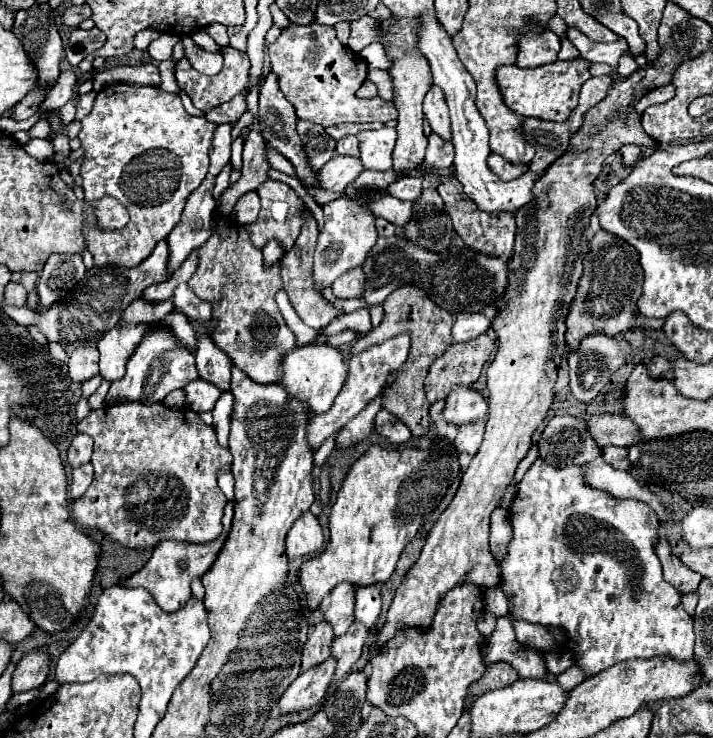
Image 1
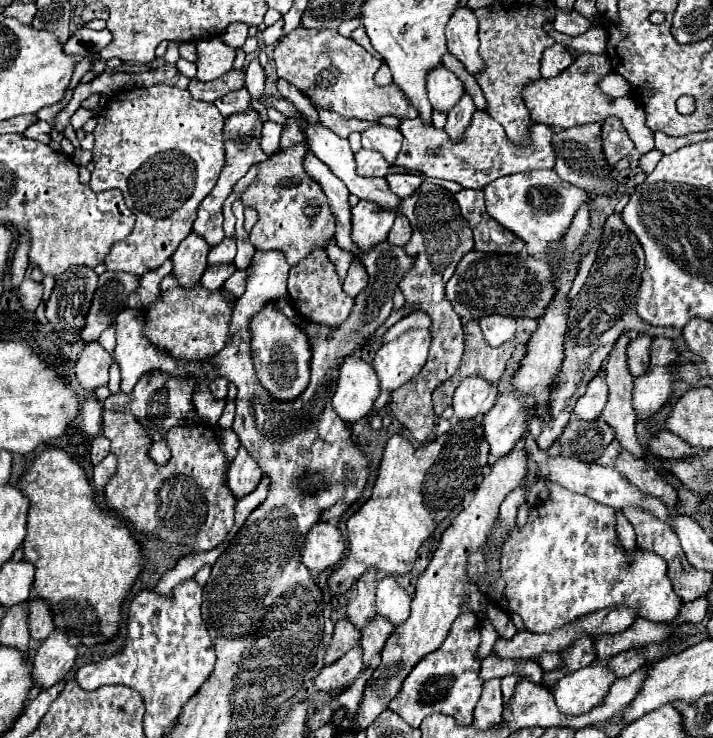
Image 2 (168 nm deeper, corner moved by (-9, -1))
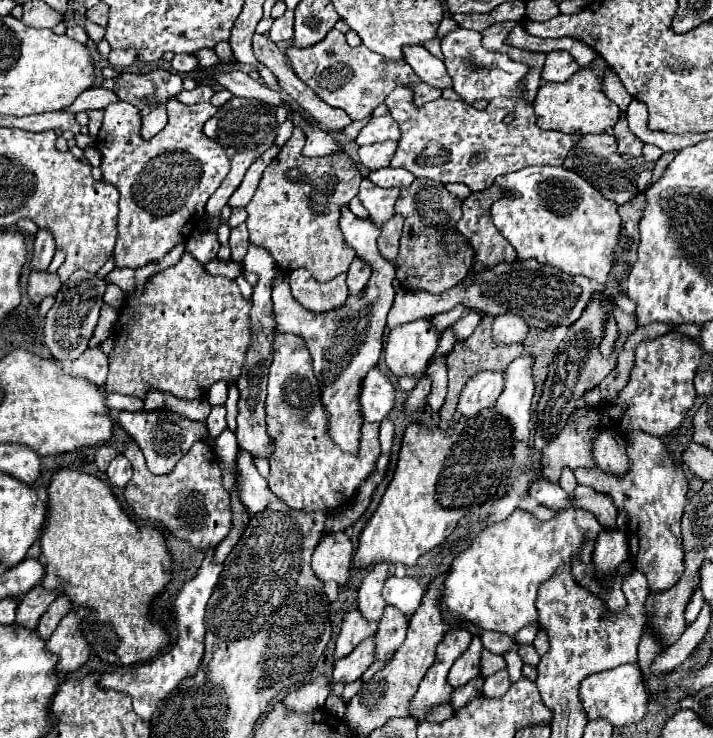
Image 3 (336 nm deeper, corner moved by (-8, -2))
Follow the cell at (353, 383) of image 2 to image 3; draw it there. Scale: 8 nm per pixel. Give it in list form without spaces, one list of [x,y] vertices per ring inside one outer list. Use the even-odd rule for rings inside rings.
[[[371,368],[363,378],[359,392],[359,406],[363,420],[381,422],[393,408],[393,400],[395,400],[395,386],[389,380],[389,376],[379,372],[377,368]]]

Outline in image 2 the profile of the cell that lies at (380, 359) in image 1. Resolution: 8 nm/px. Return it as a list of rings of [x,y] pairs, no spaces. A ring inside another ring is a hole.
[[[408,329],[398,339],[380,347],[372,367],[378,373],[382,389],[396,389],[420,373],[428,359],[432,335],[428,329]]]

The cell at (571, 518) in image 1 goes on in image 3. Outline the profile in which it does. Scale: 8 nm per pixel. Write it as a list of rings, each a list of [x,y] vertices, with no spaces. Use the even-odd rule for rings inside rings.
[[[517,508],[509,518],[483,528],[483,532],[479,532],[471,540],[469,548],[463,550],[453,560],[451,572],[445,578],[445,592],[443,592],[443,600],[445,600],[445,608],[447,608],[445,620],[449,620],[449,622],[469,620],[485,630],[505,632],[509,636],[515,636],[515,632],[523,626],[537,624],[539,612],[535,608],[535,600],[537,600],[539,584],[549,580],[559,566],[573,564],[573,560],[581,552],[583,544],[589,540],[597,540],[599,532],[601,532],[601,524],[597,522],[597,518],[583,508],[559,510],[547,522],[541,522],[541,520],[533,518],[533,514]]]

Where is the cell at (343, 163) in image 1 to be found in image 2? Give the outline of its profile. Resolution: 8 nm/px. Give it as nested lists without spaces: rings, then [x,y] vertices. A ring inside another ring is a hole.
[[[360,149],[356,153],[356,165],[358,165],[358,175],[374,175],[374,177],[384,177],[390,171],[390,163],[372,149]]]

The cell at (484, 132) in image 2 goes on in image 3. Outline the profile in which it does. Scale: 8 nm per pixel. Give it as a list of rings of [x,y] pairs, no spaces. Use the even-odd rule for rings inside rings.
[[[397,86],[397,90],[387,96],[385,104],[401,130],[401,140],[391,162],[393,168],[405,168],[415,178],[427,178],[441,184],[461,182],[473,192],[481,192],[491,186],[495,176],[515,172],[525,166],[561,166],[575,144],[575,138],[569,134],[539,128],[533,106],[525,100],[495,98],[485,110],[475,110],[473,106],[463,104],[463,100],[451,102],[439,98],[415,108],[413,92],[407,86]],[[507,112],[515,112],[515,120],[511,124],[503,122]]]

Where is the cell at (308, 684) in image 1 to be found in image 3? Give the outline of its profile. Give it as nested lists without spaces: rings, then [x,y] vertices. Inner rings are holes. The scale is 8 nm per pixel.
[[[367,638],[363,640],[349,656],[341,658],[335,662],[333,666],[333,676],[331,680],[335,684],[349,684],[349,682],[355,682],[361,678],[361,674],[373,664],[373,648],[375,648],[375,642],[373,638]]]

